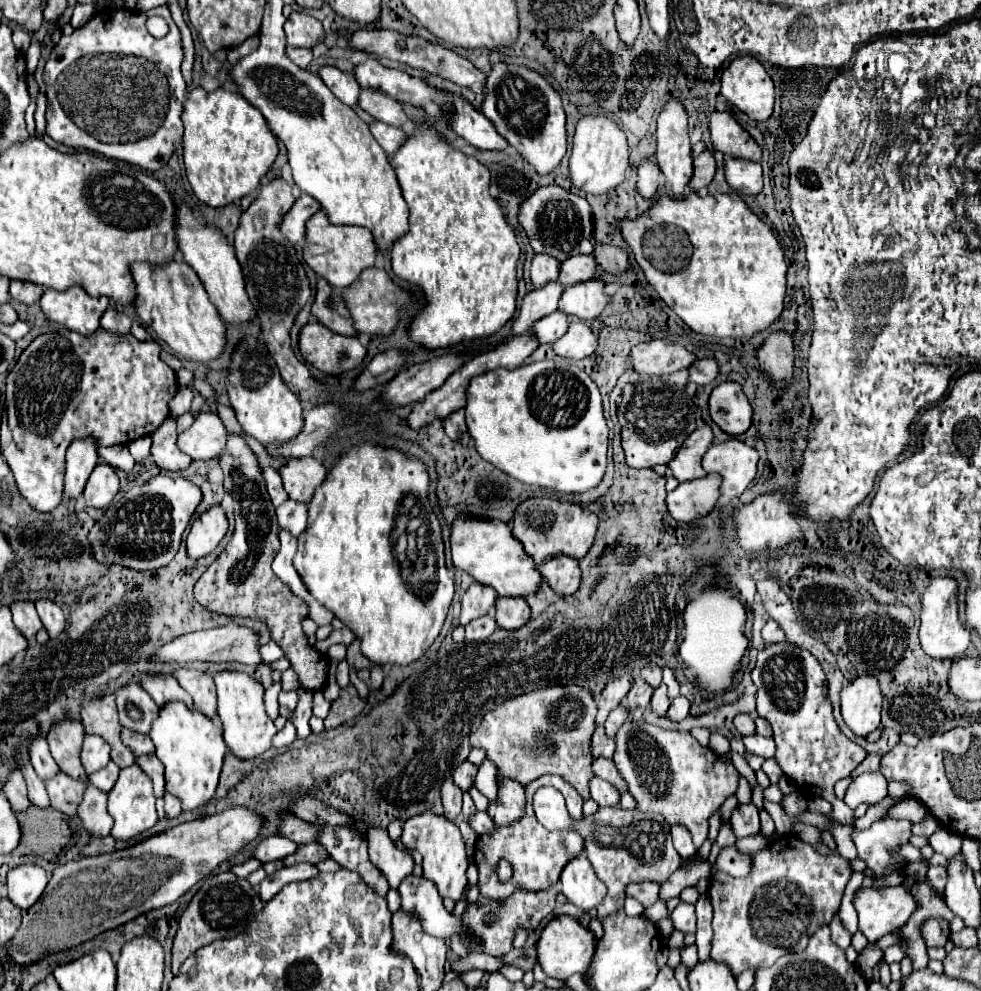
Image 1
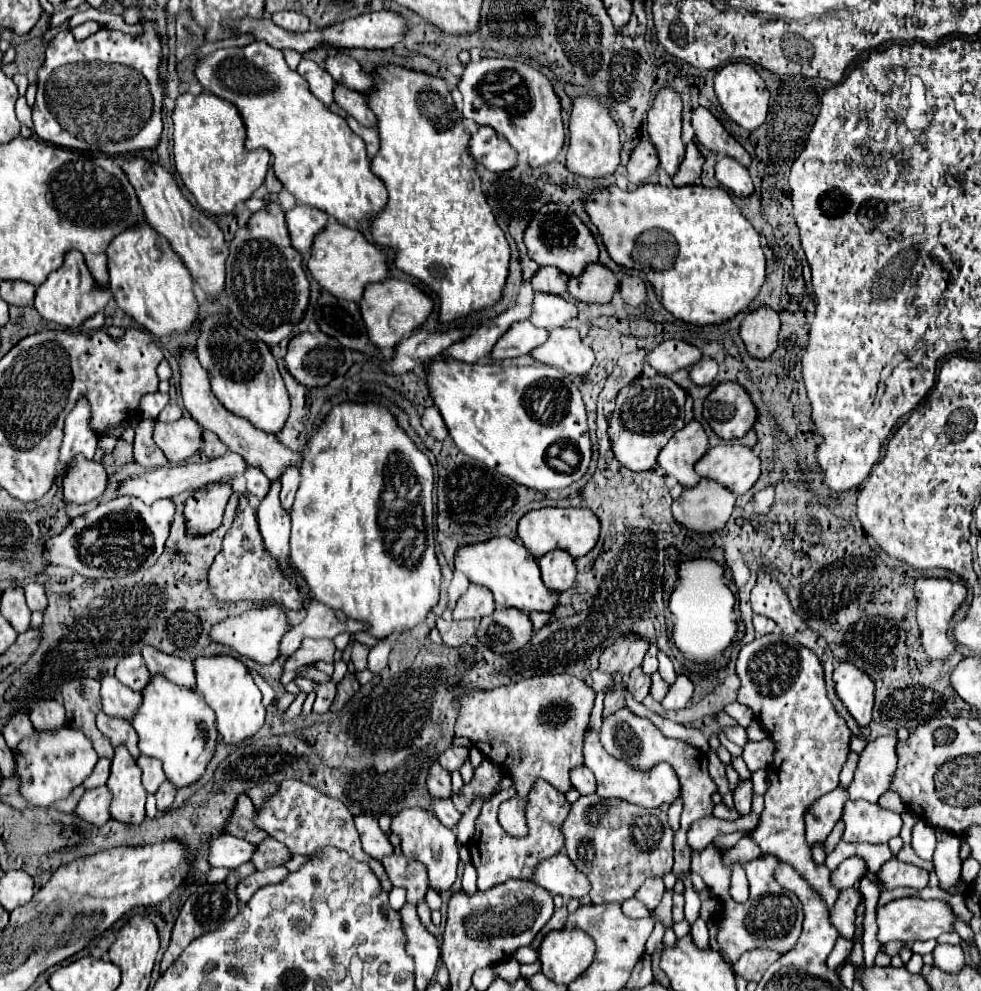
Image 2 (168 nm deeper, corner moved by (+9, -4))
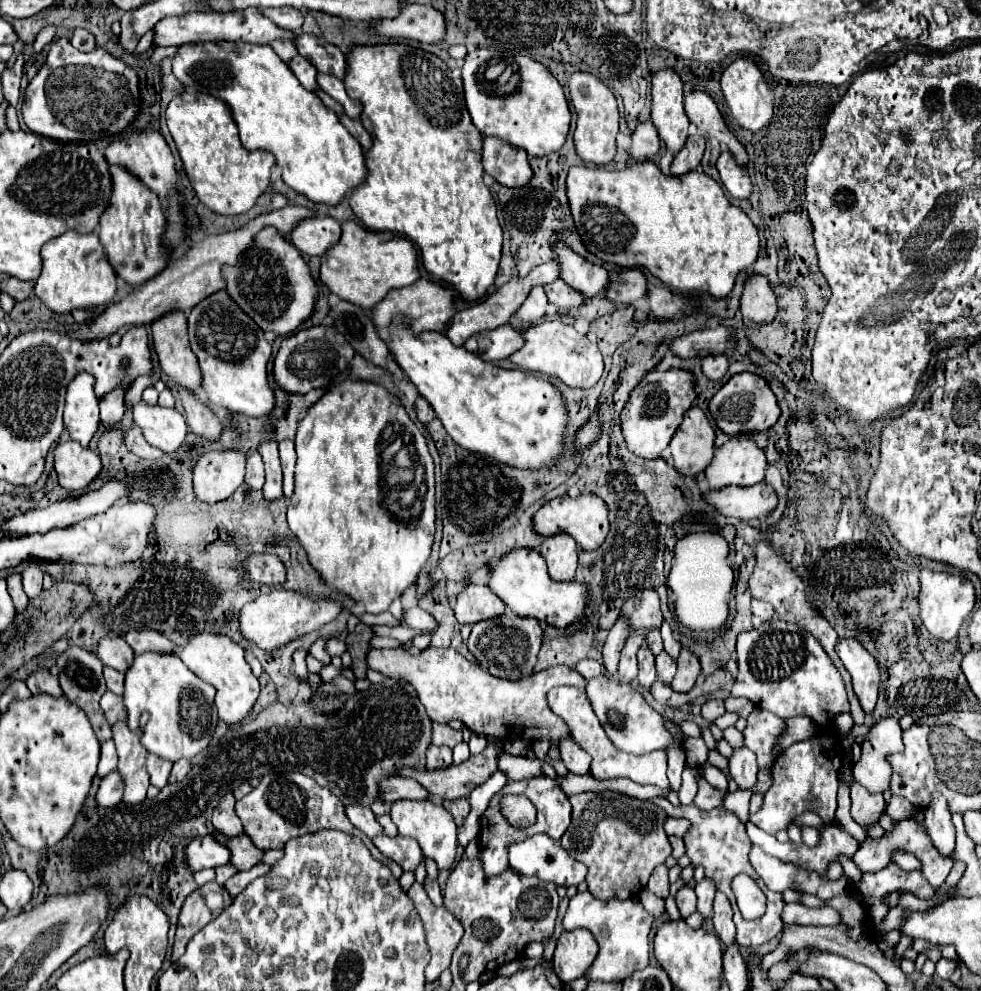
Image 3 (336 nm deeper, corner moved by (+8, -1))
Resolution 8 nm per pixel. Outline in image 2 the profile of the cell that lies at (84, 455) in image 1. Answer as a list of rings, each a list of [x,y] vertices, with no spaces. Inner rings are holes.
[[[83,396],[77,400],[75,408],[65,418],[65,438],[63,438],[61,454],[59,454],[63,468],[67,468],[77,454],[83,454],[89,460],[93,458],[99,438],[91,430],[89,418],[91,418],[91,408],[89,408],[87,398]]]

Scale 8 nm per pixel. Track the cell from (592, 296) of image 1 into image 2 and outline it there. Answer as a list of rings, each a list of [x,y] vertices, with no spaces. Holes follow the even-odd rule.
[[[535,292],[533,312],[531,312],[531,320],[529,320],[531,324],[551,330],[555,326],[561,326],[561,322],[567,322],[575,316],[577,316],[577,306],[567,296]]]

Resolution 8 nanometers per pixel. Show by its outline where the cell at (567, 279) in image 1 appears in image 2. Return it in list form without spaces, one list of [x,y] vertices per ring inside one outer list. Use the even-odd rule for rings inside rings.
[[[589,264],[579,278],[569,278],[569,294],[581,302],[607,304],[619,292],[619,276],[601,264]]]

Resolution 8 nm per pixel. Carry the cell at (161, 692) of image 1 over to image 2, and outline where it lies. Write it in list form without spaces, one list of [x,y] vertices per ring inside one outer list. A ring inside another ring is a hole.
[[[129,654],[115,666],[115,676],[131,690],[141,692],[149,682],[149,670],[141,658],[141,654]]]

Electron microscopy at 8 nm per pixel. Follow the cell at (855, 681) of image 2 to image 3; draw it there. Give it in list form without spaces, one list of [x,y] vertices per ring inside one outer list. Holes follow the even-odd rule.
[[[856,639],[838,641],[836,653],[852,677],[852,687],[864,713],[872,715],[880,683],[876,659],[872,659],[872,655],[868,655],[868,651],[864,651],[864,647],[856,643]]]

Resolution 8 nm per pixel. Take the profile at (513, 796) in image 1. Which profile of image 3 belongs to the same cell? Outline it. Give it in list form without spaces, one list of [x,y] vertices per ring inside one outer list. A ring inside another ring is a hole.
[[[490,743],[480,755],[472,755],[460,765],[446,767],[446,771],[400,771],[400,775],[414,777],[434,797],[456,801],[468,797],[474,787],[482,785],[498,769],[500,753],[502,749]]]

